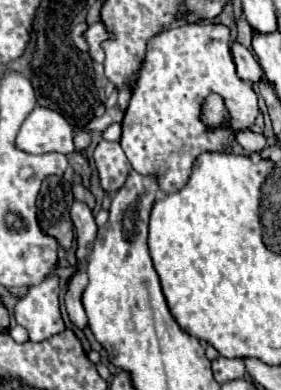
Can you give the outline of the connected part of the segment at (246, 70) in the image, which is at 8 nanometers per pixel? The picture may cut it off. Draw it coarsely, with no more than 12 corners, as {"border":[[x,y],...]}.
{"border":[[232,42],[238,76],[248,84],[264,78],[254,54]]}

